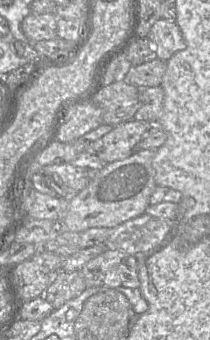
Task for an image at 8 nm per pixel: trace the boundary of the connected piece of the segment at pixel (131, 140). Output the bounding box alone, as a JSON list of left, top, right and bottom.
[84,120,151,164]

